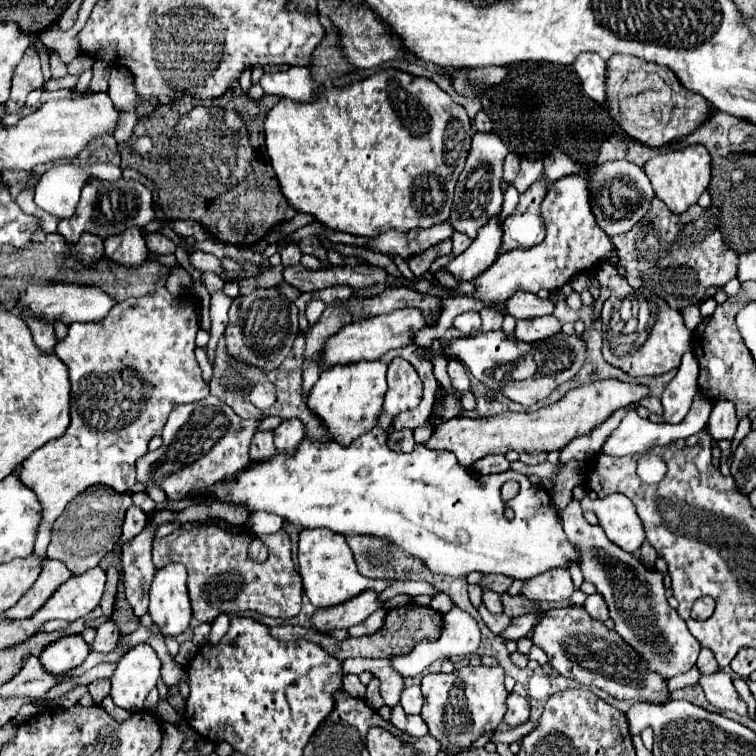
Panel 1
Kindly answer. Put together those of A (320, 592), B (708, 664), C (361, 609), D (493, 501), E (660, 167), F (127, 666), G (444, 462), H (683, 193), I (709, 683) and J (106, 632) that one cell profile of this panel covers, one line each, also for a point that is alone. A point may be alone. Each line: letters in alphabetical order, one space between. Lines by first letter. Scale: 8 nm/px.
A
B
C
D G
E H
F
I
J

